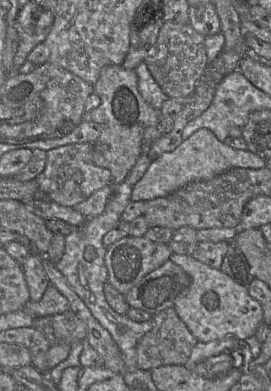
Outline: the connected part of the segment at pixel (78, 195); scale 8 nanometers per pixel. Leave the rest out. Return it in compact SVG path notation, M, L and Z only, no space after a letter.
M74 143L66 144L47 151L47 162L44 170L35 178L41 191L46 193L50 200L67 207L74 207L86 200L92 193L103 188L112 182L110 170L97 166L93 162L93 144L92 143Z

